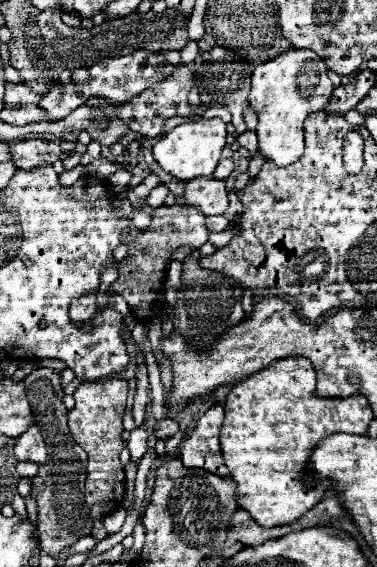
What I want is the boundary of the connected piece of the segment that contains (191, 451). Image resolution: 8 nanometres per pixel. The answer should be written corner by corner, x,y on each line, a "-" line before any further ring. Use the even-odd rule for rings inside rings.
214,405
210,407
196,423
196,427
190,431
186,441
182,443
182,463
184,467
196,467
206,469
210,473
216,473
220,477
228,477
228,469
222,459
220,451
220,427
224,419
224,407

